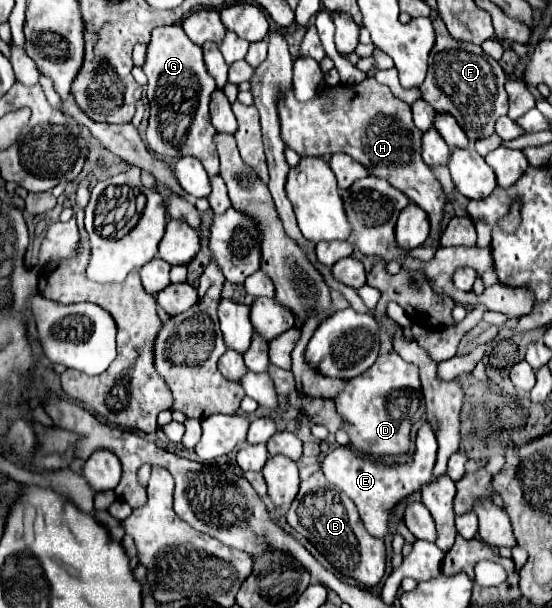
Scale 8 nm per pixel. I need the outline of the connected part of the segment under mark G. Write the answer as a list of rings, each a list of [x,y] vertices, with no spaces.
[[[181,24],[155,28],[151,34],[147,60],[143,66],[149,84],[147,98],[151,106],[151,118],[147,128],[149,146],[163,156],[181,158],[195,156],[201,160],[209,176],[219,176],[219,156],[213,136],[217,134],[209,120],[209,100],[215,90],[213,78],[207,74],[201,46],[191,42]]]

